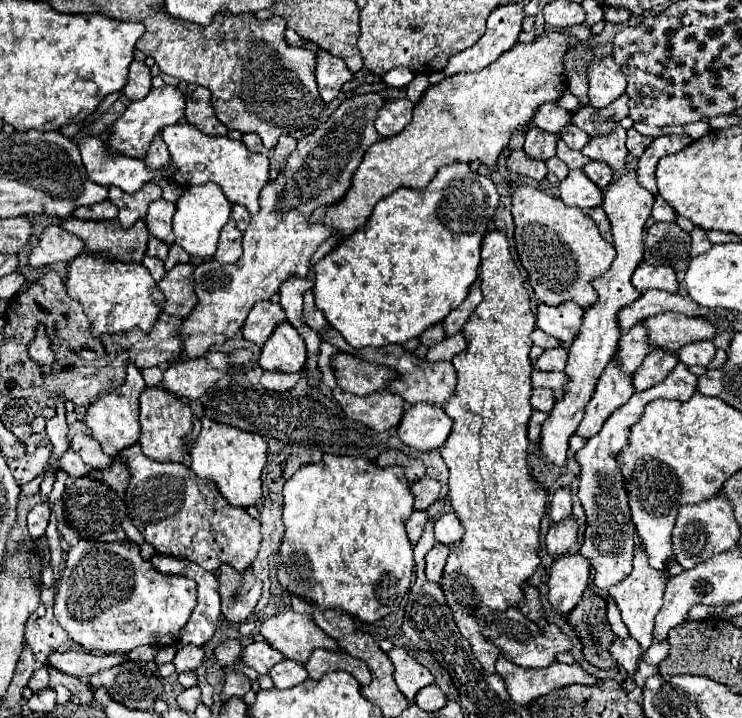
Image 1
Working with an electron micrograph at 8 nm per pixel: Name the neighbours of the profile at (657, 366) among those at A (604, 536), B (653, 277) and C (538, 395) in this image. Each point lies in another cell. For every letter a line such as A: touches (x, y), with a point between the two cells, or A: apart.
A: touches (659, 382)
B: apart
C: apart

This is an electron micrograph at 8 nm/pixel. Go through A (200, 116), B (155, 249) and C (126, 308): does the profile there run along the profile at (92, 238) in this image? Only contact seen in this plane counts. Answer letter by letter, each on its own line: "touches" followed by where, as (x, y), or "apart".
A: apart
B: touches (146, 245)
C: touches (111, 260)

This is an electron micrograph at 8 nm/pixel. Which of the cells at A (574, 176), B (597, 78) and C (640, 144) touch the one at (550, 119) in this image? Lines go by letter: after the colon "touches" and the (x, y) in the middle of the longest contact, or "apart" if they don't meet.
A: apart
B: apart
C: apart

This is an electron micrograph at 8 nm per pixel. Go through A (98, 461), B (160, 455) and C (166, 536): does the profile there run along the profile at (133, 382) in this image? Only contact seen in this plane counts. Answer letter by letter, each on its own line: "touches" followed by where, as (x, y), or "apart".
A: touches (101, 447)
B: touches (138, 414)
C: touches (126, 447)

